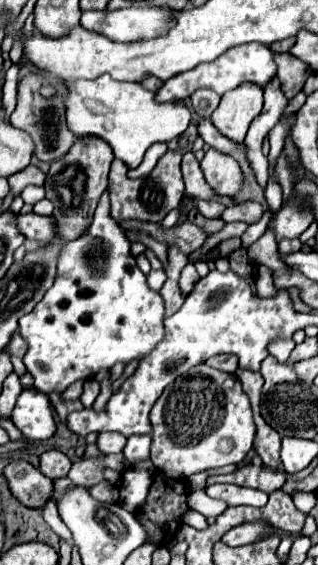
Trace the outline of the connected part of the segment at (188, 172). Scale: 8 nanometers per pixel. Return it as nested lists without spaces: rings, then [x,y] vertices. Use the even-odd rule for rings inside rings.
[[[193,152],[191,154],[183,154],[183,162],[181,162],[181,172],[183,172],[183,182],[185,182],[185,192],[193,198],[203,198],[203,200],[219,200],[225,206],[233,206],[231,198],[223,198],[213,194],[213,190],[207,186],[201,170],[199,170],[199,162],[195,160]]]

